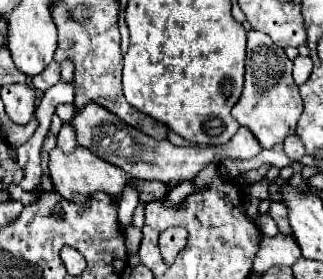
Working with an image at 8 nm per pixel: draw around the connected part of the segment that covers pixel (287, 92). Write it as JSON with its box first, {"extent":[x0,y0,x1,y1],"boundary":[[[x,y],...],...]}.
{"extent":[233,32,303,148],"boundary":[[[247,32],[247,60],[245,60],[245,88],[239,102],[233,106],[233,118],[247,126],[263,148],[273,148],[281,144],[285,136],[295,132],[297,120],[303,112],[303,102],[299,88],[291,76],[293,62],[287,58],[285,50],[279,48],[265,32]]]}

